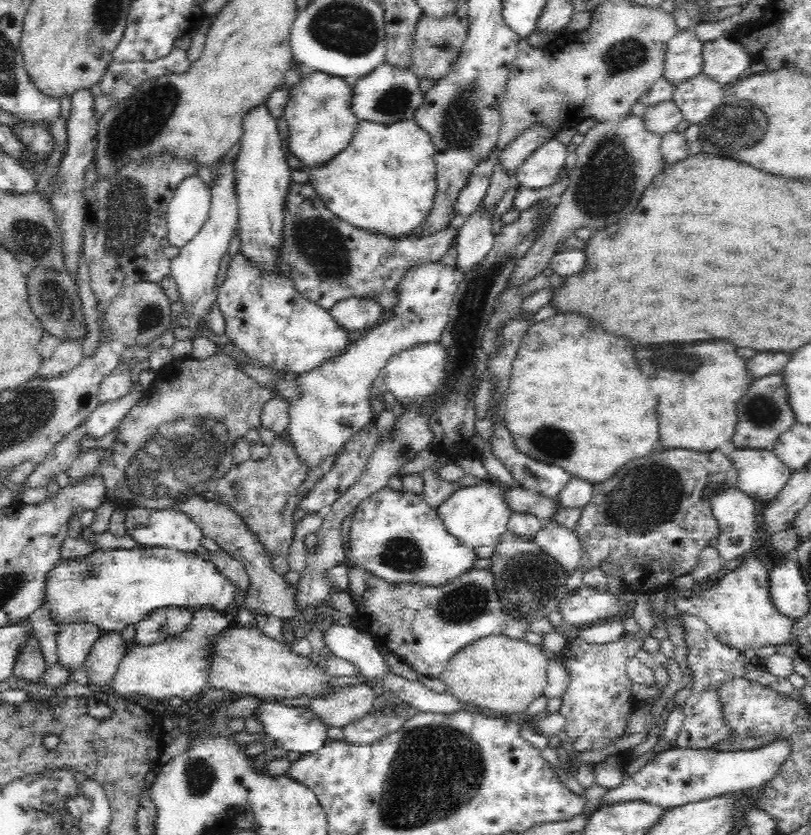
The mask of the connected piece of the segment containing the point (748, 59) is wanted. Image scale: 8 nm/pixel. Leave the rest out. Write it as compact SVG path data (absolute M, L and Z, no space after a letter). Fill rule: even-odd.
M721 35L702 47L703 73L725 87L740 80L741 72L749 68L753 58L741 47L740 40Z

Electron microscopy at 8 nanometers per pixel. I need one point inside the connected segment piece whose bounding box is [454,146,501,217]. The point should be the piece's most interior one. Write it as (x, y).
(471, 196)

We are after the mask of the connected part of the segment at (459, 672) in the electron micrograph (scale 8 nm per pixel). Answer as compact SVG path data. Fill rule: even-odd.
M491 635L456 652L439 679L446 685L445 690L462 703L501 712L507 717L525 712L530 702L543 695L548 661L542 648L528 644L524 639Z

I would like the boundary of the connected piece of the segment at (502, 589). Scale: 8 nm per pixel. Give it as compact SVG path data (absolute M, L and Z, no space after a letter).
M506 531L494 547L490 562L492 564L489 571L494 577L494 588L503 608L510 616L522 616L525 617L525 622L531 623L536 618L547 617L550 612L557 610L559 600L567 595L565 586L569 574L555 558L525 537Z

